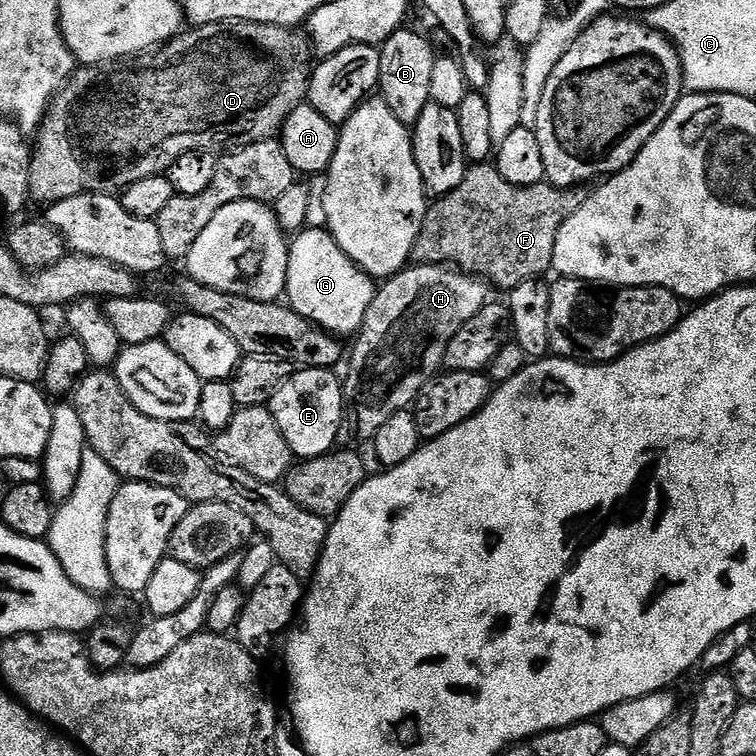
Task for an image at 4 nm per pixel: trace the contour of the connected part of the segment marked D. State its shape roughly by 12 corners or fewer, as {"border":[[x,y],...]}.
{"border":[[189,27],[77,67],[30,197],[119,194],[182,154],[277,139],[303,31]]}

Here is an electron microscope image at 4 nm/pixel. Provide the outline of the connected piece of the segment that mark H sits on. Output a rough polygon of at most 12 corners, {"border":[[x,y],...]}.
{"border":[[416,264],[377,287],[350,348],[346,420],[371,442],[489,303]]}

